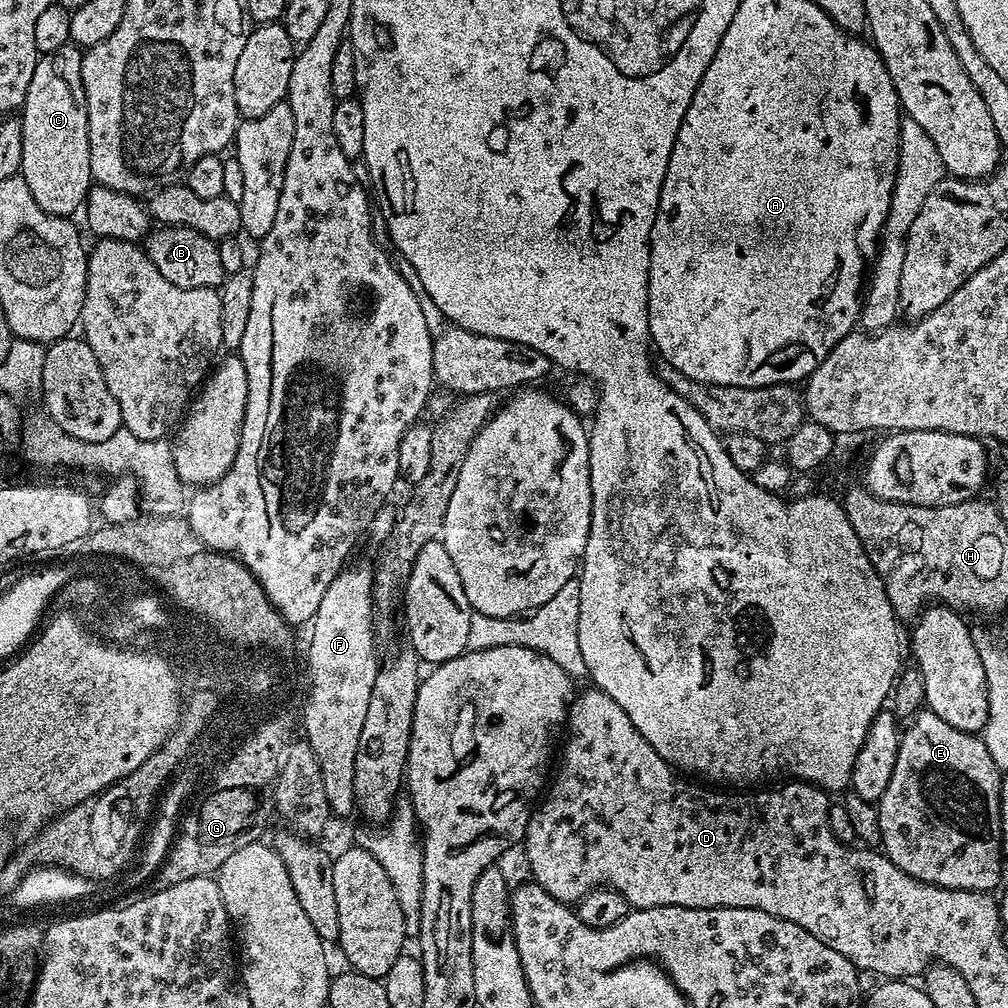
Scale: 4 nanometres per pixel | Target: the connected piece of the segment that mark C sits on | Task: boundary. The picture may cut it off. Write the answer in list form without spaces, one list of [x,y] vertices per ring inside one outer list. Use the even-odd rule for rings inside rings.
[[[65,46],[43,53],[37,59],[19,121],[22,126],[19,175],[23,176],[26,186],[30,186],[34,202],[38,202],[44,212],[75,217],[75,212],[85,207],[88,190],[94,184],[90,170],[88,111],[82,86],[82,52],[79,47]]]

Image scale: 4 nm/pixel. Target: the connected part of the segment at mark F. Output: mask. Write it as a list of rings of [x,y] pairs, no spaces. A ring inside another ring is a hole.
[[[354,564],[343,568],[338,578],[330,582],[316,617],[310,622],[308,697],[302,706],[302,732],[320,763],[322,790],[326,790],[328,811],[333,817],[353,815],[356,807],[354,758],[378,671],[372,598],[374,572],[364,564]]]

